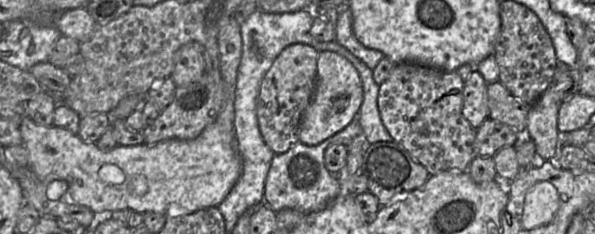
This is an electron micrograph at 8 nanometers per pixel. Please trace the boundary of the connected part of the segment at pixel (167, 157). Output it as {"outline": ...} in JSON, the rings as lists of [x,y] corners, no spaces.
{"outline":[[[232,16],[217,36],[220,53],[220,74],[224,82],[224,100],[216,120],[206,126],[198,137],[191,140],[168,139],[156,144],[133,146],[116,145],[108,152],[101,151],[95,143],[86,143],[64,128],[46,127],[35,123],[29,115],[20,122],[23,144],[29,154],[29,168],[43,181],[65,181],[67,191],[61,199],[89,208],[97,216],[128,208],[140,213],[155,212],[167,216],[190,214],[208,207],[217,207],[228,195],[242,171],[242,159],[235,136],[235,94],[238,67],[242,56],[241,25]]]}

